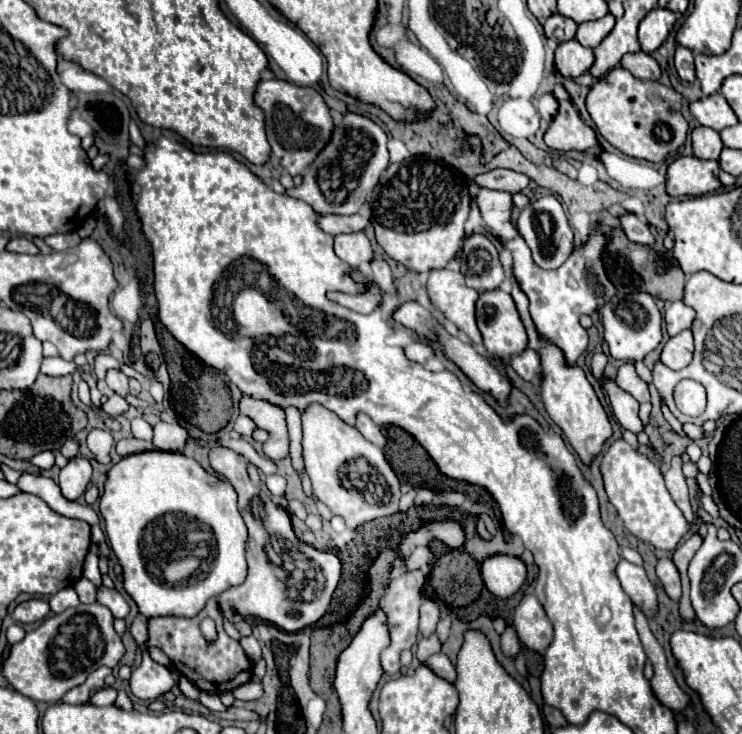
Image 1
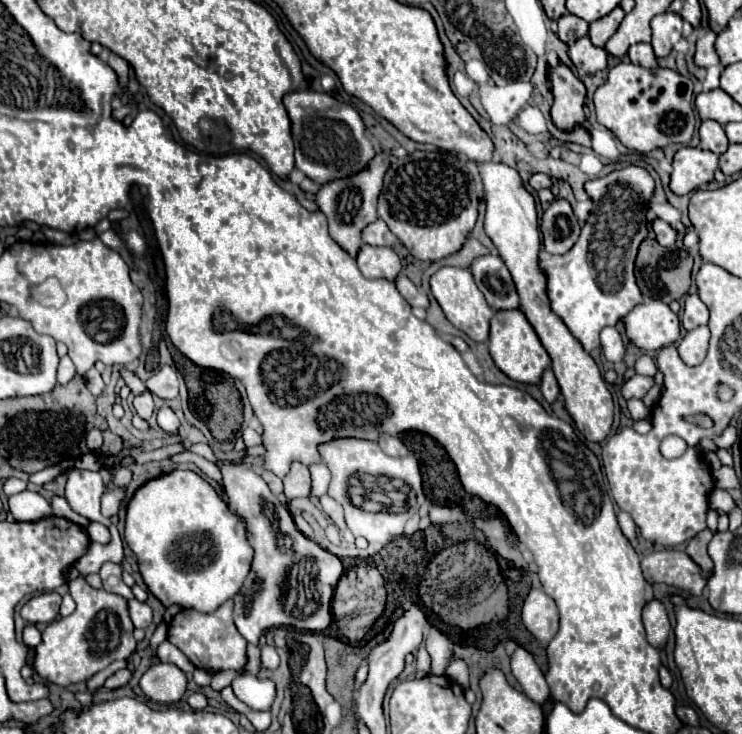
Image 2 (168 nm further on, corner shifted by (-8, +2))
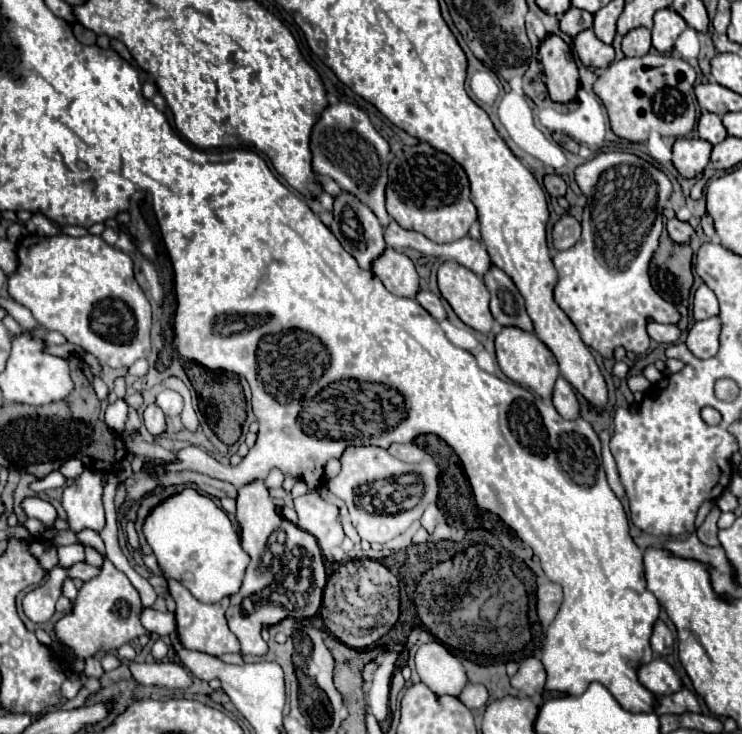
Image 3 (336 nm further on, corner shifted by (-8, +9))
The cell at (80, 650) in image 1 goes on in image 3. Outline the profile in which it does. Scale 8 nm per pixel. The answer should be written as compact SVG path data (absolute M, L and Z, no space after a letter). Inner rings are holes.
M106 559L102 573L82 585L74 611L56 623L56 635L82 659L94 657L98 651L116 651L120 645L148 633L140 623L142 609L144 607L136 587Z

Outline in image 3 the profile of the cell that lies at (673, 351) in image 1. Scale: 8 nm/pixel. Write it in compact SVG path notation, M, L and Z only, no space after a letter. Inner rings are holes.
M710 317L710 319L698 321L688 331L686 345L700 359L714 357L718 353L718 347L720 347L720 319Z

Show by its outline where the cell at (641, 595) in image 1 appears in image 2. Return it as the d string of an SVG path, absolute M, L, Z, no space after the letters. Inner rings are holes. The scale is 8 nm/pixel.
M656 598L648 600L644 604L644 610L642 610L642 620L644 620L644 626L646 626L648 642L654 648L664 646L664 642L668 638L668 632L670 632L670 620L668 620L666 606Z

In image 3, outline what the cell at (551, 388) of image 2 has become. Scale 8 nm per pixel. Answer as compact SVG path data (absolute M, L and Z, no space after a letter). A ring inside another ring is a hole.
M558 377L556 381L556 387L554 387L554 407L556 411L564 417L564 419L578 419L580 417L580 403L578 403L578 397L572 389L572 385L564 379L564 377Z

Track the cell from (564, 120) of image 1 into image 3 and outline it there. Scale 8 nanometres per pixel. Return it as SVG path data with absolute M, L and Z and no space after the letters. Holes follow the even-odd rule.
M548 35L540 43L540 61L544 67L550 97L560 103L572 101L580 81L570 45L564 43L558 35Z

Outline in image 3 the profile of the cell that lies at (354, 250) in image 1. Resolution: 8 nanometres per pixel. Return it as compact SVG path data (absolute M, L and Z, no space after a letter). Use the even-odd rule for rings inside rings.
M386 249L376 263L372 263L372 273L384 283L384 287L398 295L398 297L410 297L414 299L420 291L418 273L414 263L396 249Z

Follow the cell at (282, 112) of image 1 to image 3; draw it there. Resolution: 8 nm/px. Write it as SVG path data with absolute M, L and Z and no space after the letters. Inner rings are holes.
M338 103L324 109L320 121L312 131L312 163L318 175L332 177L342 191L354 195L378 217L382 227L388 227L390 215L386 211L386 183L388 183L388 153L386 139L372 127L368 115L350 103Z

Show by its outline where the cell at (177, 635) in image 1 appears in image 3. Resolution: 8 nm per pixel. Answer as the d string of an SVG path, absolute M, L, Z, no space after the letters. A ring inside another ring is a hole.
M168 579L168 591L170 591L172 599L176 601L178 635L180 635L180 641L184 647L196 649L196 651L202 651L202 653L208 653L214 657L240 651L240 643L238 643L236 635L232 635L232 631L228 629L228 623L224 617L224 613L228 609L228 597L224 597L218 603L202 603L176 579Z

